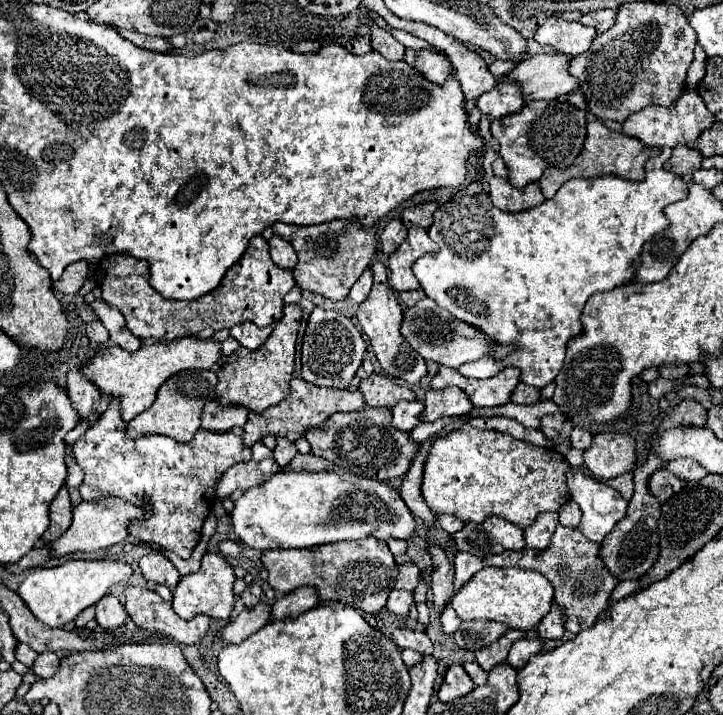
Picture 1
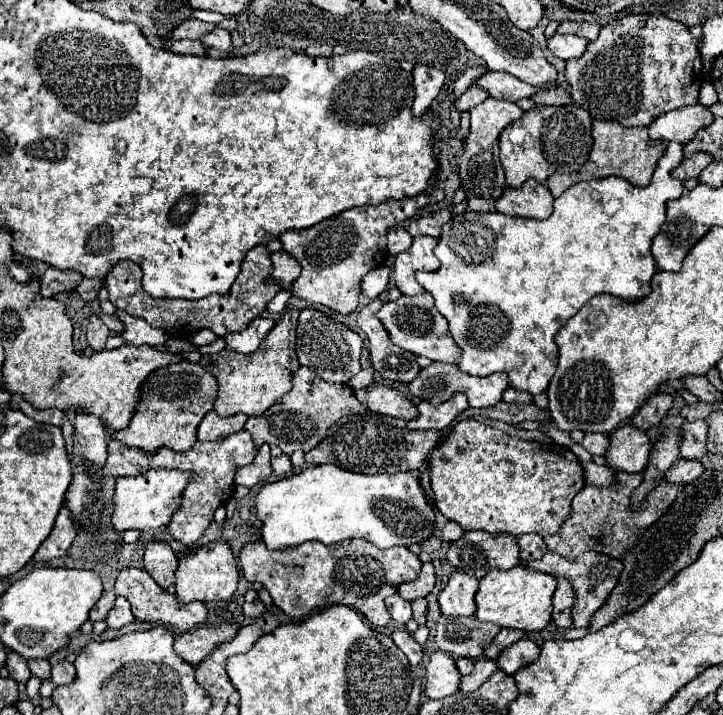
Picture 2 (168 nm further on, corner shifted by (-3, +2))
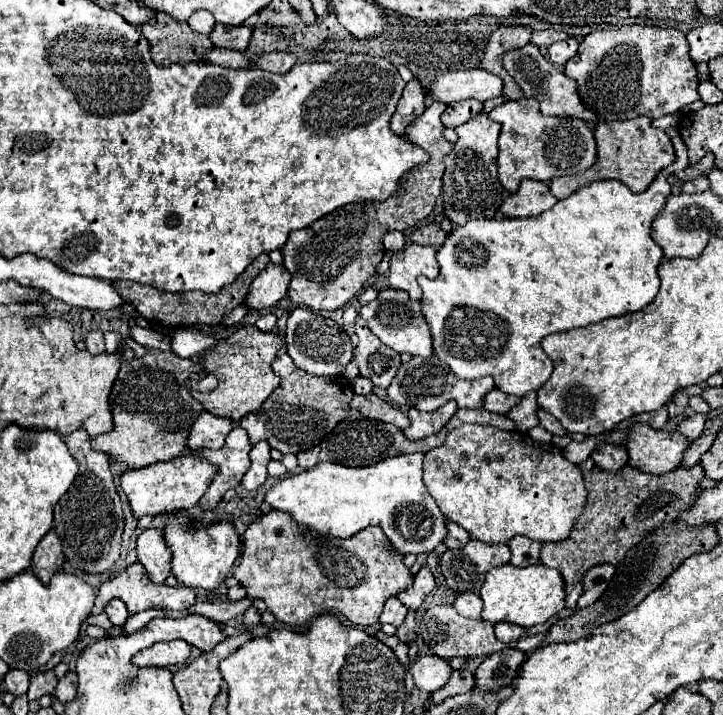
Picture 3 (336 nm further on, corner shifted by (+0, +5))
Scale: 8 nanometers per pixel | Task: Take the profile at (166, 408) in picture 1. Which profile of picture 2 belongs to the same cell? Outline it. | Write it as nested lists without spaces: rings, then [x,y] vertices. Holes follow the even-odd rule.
[[[181,361],[157,369],[141,385],[141,405],[137,407],[129,427],[113,431],[111,437],[123,441],[129,447],[139,447],[143,451],[155,451],[159,447],[187,451],[197,443],[197,425],[205,417],[205,413],[213,409],[215,395],[217,381],[199,363]]]

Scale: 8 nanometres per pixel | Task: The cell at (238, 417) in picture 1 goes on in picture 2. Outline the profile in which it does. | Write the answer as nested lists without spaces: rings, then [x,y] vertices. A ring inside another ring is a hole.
[[[209,411],[197,429],[197,437],[199,441],[221,441],[229,433],[241,431],[247,419],[249,417],[245,417],[243,413],[231,415],[231,417],[219,417],[215,411]]]

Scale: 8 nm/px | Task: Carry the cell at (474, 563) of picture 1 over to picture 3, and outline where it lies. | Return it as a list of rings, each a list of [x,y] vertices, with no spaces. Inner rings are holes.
[[[466,592],[466,594],[456,594],[456,602],[454,608],[458,614],[466,616],[466,618],[474,618],[474,620],[482,620],[482,598]]]

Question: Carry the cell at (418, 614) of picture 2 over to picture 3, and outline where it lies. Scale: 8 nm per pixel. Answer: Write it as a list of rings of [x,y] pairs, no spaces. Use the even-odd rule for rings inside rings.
[[[412,610],[408,612],[404,624],[396,630],[396,638],[398,638],[400,642],[404,642],[404,644],[410,644],[410,642],[416,638],[416,632],[414,632],[414,612],[412,612]]]

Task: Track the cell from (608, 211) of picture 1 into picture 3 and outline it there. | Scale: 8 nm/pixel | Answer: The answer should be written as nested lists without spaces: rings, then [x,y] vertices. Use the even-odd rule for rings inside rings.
[[[676,128],[666,130],[674,150],[676,150],[676,162],[672,166],[668,166],[666,170],[662,170],[658,174],[658,178],[648,186],[648,190],[644,190],[642,194],[634,194],[626,184],[618,182],[618,180],[602,180],[602,182],[594,182],[588,184],[584,188],[580,188],[578,192],[574,192],[572,196],[568,196],[566,200],[558,200],[558,204],[546,212],[542,212],[540,216],[532,216],[532,218],[504,218],[504,220],[474,220],[468,222],[466,226],[456,228],[448,238],[446,244],[438,250],[438,264],[440,264],[440,276],[436,280],[428,280],[428,278],[418,278],[420,288],[424,290],[422,296],[422,314],[430,326],[430,334],[432,334],[432,348],[434,354],[446,362],[450,366],[450,370],[458,376],[458,378],[482,378],[482,376],[492,376],[494,384],[498,390],[506,392],[506,394],[514,394],[518,398],[526,396],[532,390],[538,390],[540,386],[546,384],[546,380],[552,374],[552,360],[546,356],[546,352],[542,350],[540,342],[544,336],[552,334],[552,332],[564,332],[570,328],[578,328],[578,326],[588,326],[594,322],[600,322],[604,318],[612,318],[612,316],[624,316],[628,312],[638,312],[642,310],[656,294],[660,288],[660,280],[658,280],[658,264],[662,260],[662,248],[652,240],[650,230],[652,230],[652,222],[658,216],[658,212],[664,208],[666,198],[670,196],[670,184],[666,182],[668,174],[680,172],[688,166],[688,154],[686,154],[686,146],[678,134]]]

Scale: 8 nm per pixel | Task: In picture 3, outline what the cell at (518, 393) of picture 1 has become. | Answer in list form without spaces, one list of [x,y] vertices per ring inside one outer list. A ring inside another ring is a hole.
[[[494,388],[484,396],[484,406],[482,408],[490,410],[490,412],[496,412],[496,414],[506,414],[518,402],[520,402],[518,396],[510,396],[510,394],[504,394],[504,392]]]

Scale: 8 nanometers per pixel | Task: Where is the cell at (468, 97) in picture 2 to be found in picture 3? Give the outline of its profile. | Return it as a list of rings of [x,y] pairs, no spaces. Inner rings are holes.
[[[462,100],[456,104],[450,104],[442,114],[442,124],[446,128],[458,128],[466,124],[470,118],[474,118],[482,110],[482,102],[476,100]]]

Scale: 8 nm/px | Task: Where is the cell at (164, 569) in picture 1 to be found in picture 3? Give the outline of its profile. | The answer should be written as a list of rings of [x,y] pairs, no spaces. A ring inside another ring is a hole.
[[[148,528],[144,530],[138,540],[136,540],[136,552],[138,552],[138,562],[144,564],[148,578],[156,584],[162,584],[170,574],[170,548],[166,546],[164,534],[158,528]]]

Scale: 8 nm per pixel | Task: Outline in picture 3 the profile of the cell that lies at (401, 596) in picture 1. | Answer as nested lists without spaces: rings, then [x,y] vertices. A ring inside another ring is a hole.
[[[390,598],[386,604],[384,604],[384,612],[380,614],[380,622],[382,624],[392,624],[392,626],[402,626],[404,618],[408,614],[408,608],[402,606],[402,602],[398,602],[396,598]]]

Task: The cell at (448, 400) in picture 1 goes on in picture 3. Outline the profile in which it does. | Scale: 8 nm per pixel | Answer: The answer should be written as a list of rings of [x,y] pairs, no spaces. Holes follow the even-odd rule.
[[[454,402],[444,404],[442,408],[434,410],[434,412],[420,412],[410,408],[408,410],[408,420],[410,420],[410,428],[404,430],[406,438],[412,440],[420,440],[432,434],[438,434],[442,430],[442,426],[454,416],[454,412],[458,410],[458,406]]]

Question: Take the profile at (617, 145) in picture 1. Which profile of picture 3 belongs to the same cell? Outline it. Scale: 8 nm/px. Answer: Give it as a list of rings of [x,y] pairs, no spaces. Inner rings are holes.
[[[638,116],[634,120],[624,120],[624,122],[600,122],[594,128],[594,138],[598,144],[598,162],[592,168],[578,172],[574,176],[550,180],[550,190],[556,198],[568,198],[578,188],[592,184],[596,180],[620,180],[632,192],[640,194],[650,186],[650,182],[658,176],[660,170],[668,168],[676,160],[668,134],[660,128],[654,128],[652,118]]]

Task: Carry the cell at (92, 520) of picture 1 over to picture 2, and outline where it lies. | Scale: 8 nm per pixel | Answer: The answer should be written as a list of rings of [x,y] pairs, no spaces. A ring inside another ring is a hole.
[[[149,469],[147,473],[135,475],[135,477],[121,477],[115,485],[113,495],[113,513],[111,513],[111,525],[115,531],[123,533],[127,529],[139,529],[139,531],[153,531],[159,527],[165,527],[171,521],[173,511],[179,507],[181,493],[189,481],[187,471],[179,469]]]

